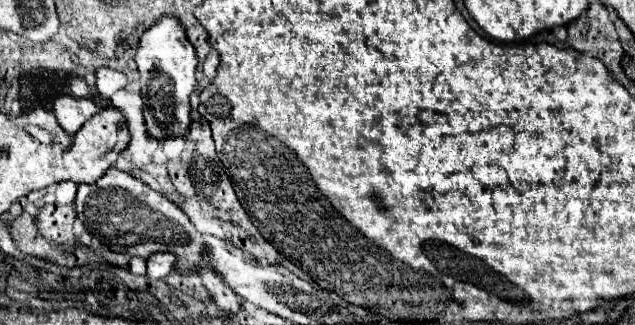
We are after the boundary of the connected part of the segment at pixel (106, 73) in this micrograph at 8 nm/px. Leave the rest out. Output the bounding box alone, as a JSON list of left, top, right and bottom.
[96,68,126,98]

